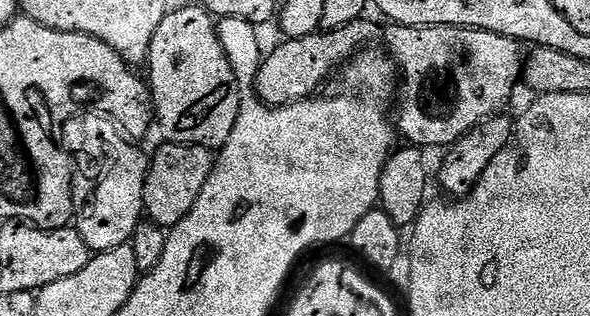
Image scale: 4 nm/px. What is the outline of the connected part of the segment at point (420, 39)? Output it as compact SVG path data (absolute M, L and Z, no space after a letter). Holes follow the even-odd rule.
M405 24L387 25L384 44L389 56L396 61L398 69L398 103L394 108L394 128L405 136L409 145L421 150L440 148L447 150L466 130L478 126L485 116L501 111L512 92L512 83L522 76L522 65L526 59L519 40L511 40L502 34L494 34L477 28L455 28L433 24L431 28L411 28ZM448 107L464 108L468 116L448 116Z

